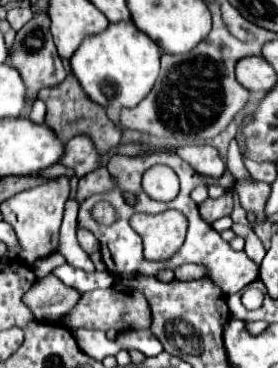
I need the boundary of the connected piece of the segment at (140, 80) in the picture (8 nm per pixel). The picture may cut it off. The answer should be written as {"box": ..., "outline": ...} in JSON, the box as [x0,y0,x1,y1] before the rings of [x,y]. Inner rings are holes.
{"box":[70,23,160,107],"outline":[[[112,23],[106,31],[86,37],[80,45],[80,49],[70,57],[70,67],[72,73],[78,77],[82,89],[86,91],[86,95],[98,103],[98,105],[120,105],[120,107],[134,107],[138,105],[142,99],[148,97],[150,89],[154,87],[158,73],[160,73],[160,47],[142,31],[136,29],[136,25],[130,23]]]}

